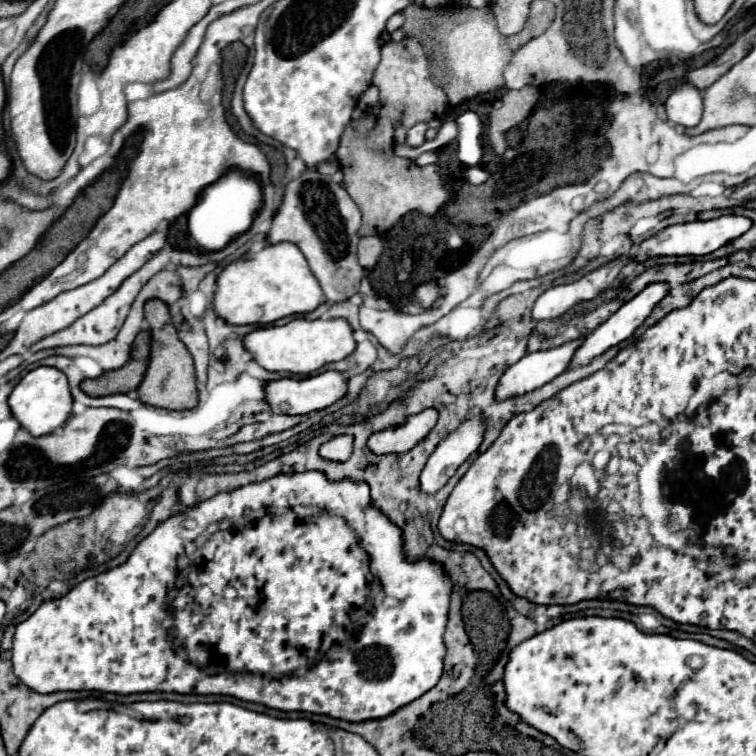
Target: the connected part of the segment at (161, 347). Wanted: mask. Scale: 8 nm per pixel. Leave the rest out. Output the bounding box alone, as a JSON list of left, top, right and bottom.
[138,299,198,409]

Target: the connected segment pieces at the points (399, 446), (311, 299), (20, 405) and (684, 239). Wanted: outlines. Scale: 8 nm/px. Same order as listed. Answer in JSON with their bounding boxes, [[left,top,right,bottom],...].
[[368,407,438,455],[214,243,326,325],[8,367,72,437],[634,215,752,261]]

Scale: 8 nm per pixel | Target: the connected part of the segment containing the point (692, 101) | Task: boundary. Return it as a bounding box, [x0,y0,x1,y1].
[666,83,702,127]

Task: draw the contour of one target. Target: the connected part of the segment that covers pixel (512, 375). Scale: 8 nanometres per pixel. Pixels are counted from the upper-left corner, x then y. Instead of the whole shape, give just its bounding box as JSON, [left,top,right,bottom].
[496,337,584,399]

